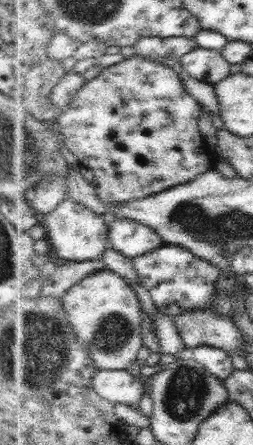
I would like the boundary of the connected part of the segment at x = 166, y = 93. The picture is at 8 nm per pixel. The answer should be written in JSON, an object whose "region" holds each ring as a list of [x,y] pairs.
{"region":[[[131,56],[117,65],[105,67],[98,76],[89,81],[79,93],[73,97],[71,106],[64,112],[58,120],[57,125],[61,129],[64,144],[77,156],[80,164],[83,164],[87,172],[92,176],[97,186],[99,196],[105,204],[109,206],[121,207],[125,202],[147,198],[149,195],[157,195],[164,190],[179,186],[185,182],[195,180],[199,175],[204,175],[209,169],[215,166],[217,153],[205,144],[205,136],[201,134],[199,128],[199,118],[201,118],[203,106],[197,101],[195,96],[189,94],[189,90],[183,86],[181,76],[170,68],[170,66],[159,64],[152,59]]]}

